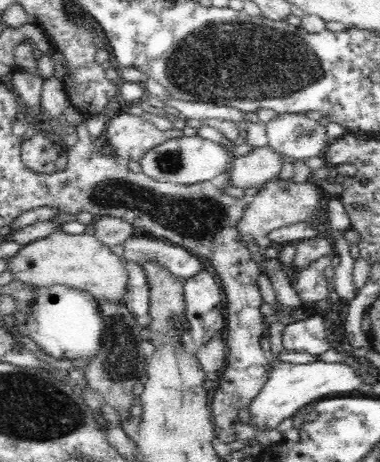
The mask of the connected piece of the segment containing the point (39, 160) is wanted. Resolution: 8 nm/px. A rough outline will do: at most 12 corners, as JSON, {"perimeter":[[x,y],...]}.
{"perimeter":[[37,133],[22,141],[24,165],[33,172],[55,172],[59,152]]}

